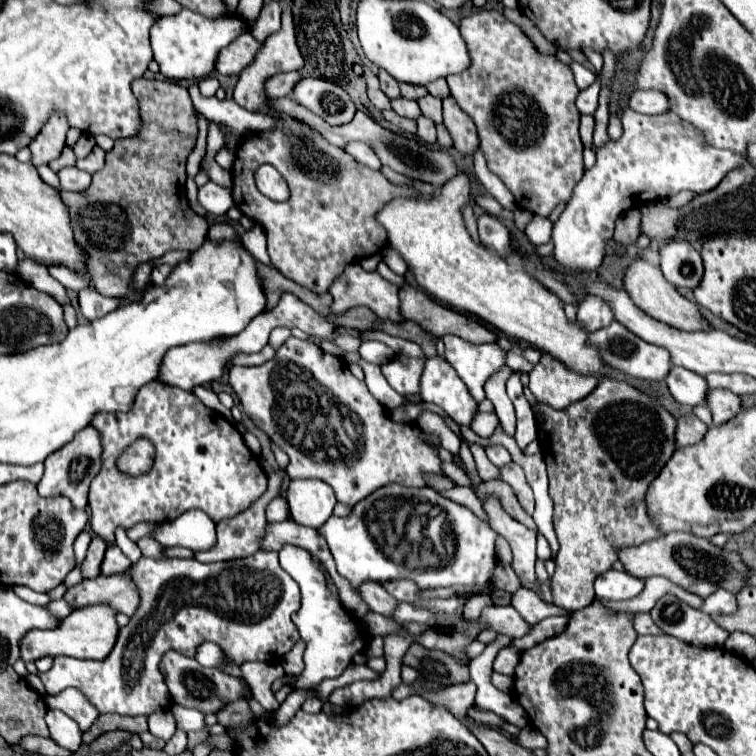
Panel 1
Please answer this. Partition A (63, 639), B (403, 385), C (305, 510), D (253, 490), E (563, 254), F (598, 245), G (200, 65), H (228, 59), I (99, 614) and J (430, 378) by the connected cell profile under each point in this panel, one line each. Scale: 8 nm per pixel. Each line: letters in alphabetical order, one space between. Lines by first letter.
A I
B
C
D
E F
G
H
J

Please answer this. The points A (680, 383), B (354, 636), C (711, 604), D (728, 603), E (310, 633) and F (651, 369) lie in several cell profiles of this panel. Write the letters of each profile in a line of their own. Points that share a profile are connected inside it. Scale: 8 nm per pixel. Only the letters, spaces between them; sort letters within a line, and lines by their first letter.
A
B E
C D
F

